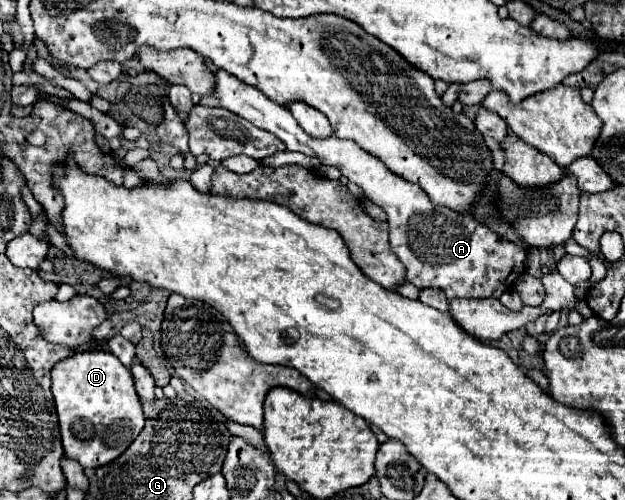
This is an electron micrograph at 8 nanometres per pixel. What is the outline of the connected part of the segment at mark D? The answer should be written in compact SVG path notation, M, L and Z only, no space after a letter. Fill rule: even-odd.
M84 349L68 359L58 361L52 367L52 395L56 403L56 413L60 419L60 435L64 445L64 455L76 459L82 467L102 467L114 461L126 447L138 437L144 427L142 403L136 395L132 373L124 367L116 355L102 349Z

